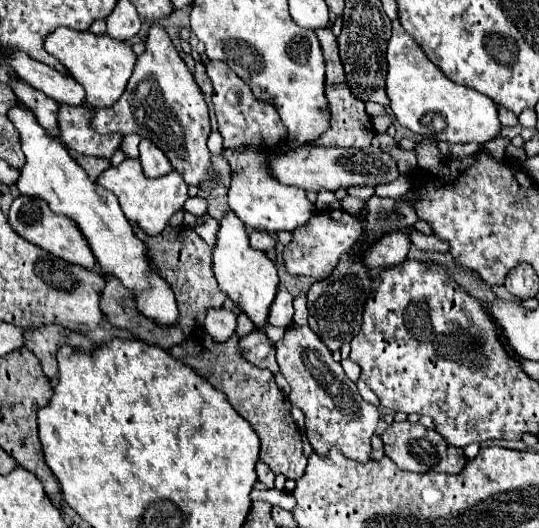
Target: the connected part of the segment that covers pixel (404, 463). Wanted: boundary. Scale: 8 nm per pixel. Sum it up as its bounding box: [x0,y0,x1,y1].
[381,422,467,474]

